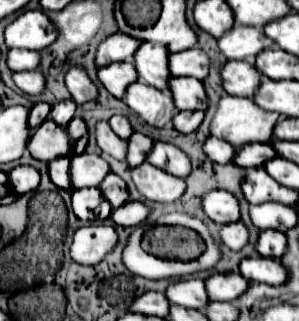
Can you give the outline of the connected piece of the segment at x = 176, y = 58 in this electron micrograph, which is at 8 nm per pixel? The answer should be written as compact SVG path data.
M200 47L174 53L170 55L170 73L174 77L196 77L204 81L208 77L208 55Z

